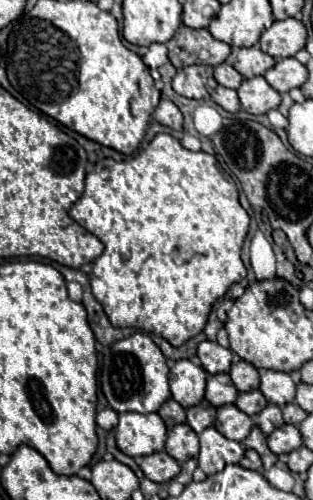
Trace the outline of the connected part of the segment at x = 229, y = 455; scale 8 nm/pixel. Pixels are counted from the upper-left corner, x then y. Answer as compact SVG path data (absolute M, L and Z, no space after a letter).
M208 427L200 433L200 459L198 467L206 475L220 473L228 463L238 463L244 457L244 449L238 441L226 439L218 429Z

